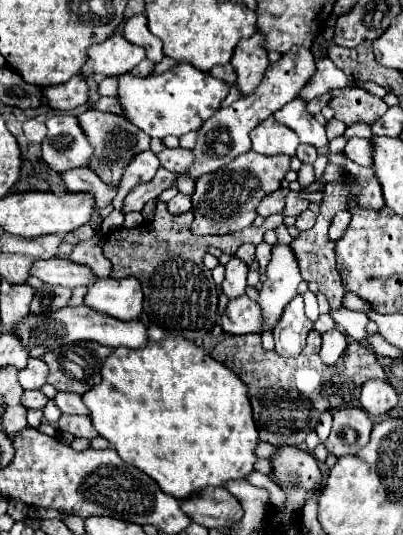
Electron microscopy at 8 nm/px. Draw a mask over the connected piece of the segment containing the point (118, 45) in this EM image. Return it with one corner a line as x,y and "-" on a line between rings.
113,34
105,42
93,44
89,48
89,58
95,74
121,76
133,70
145,58
145,50
137,44
131,44
125,36

